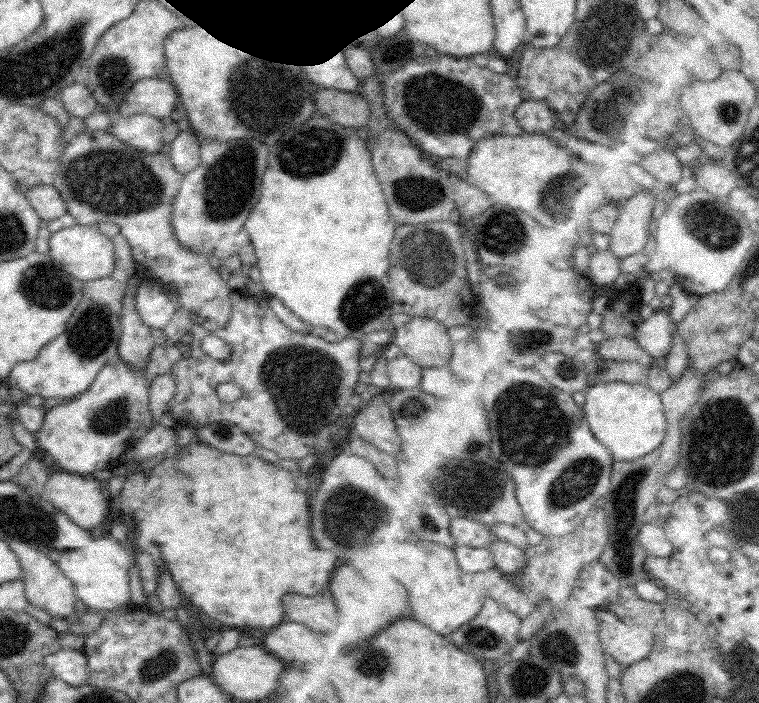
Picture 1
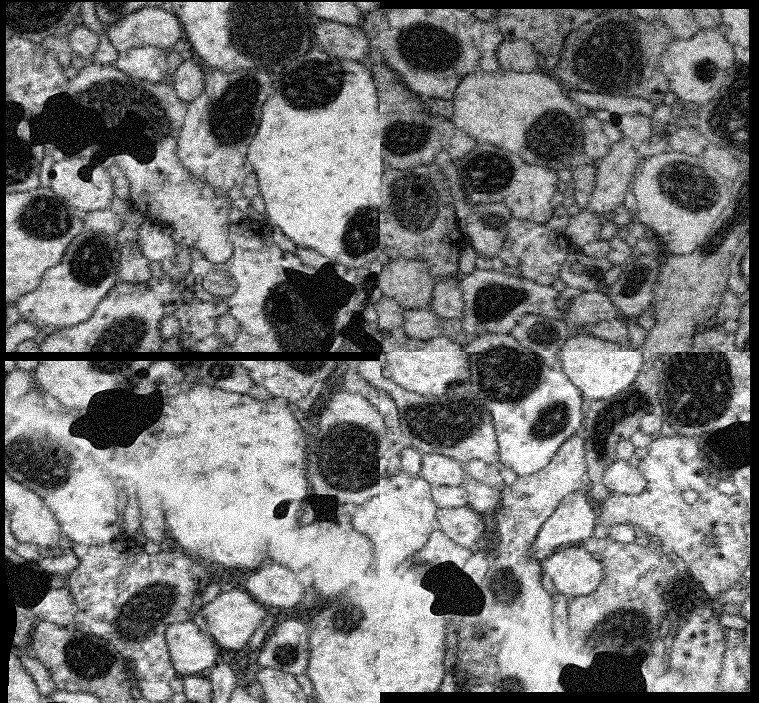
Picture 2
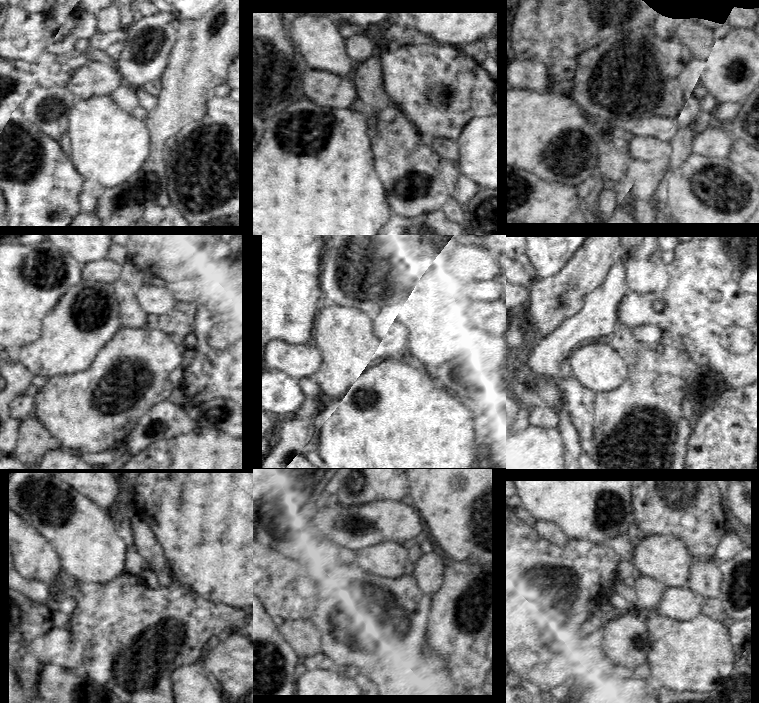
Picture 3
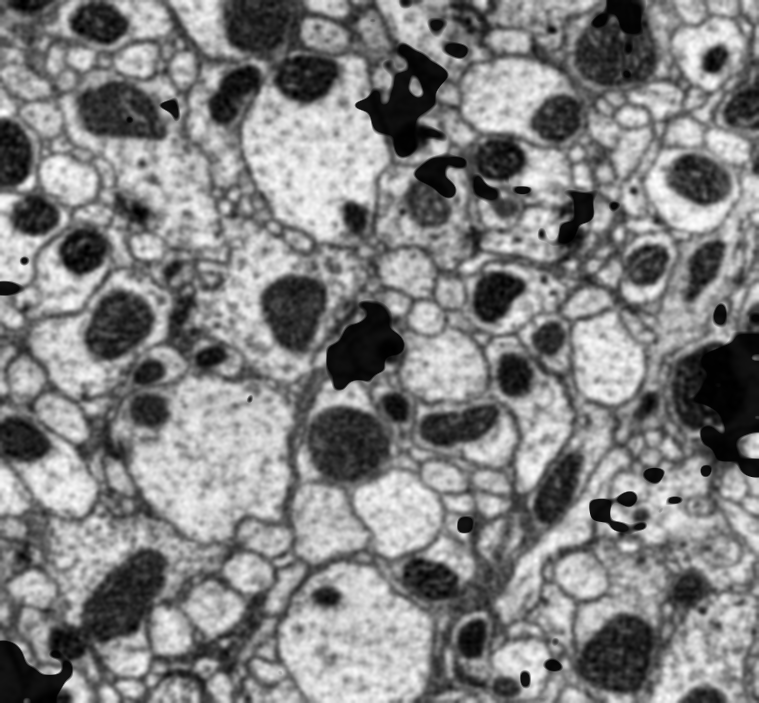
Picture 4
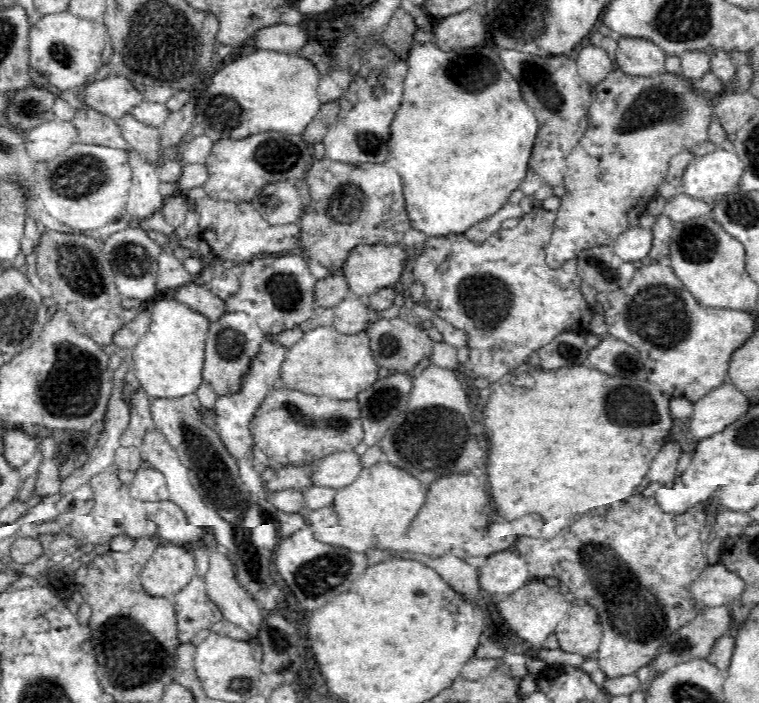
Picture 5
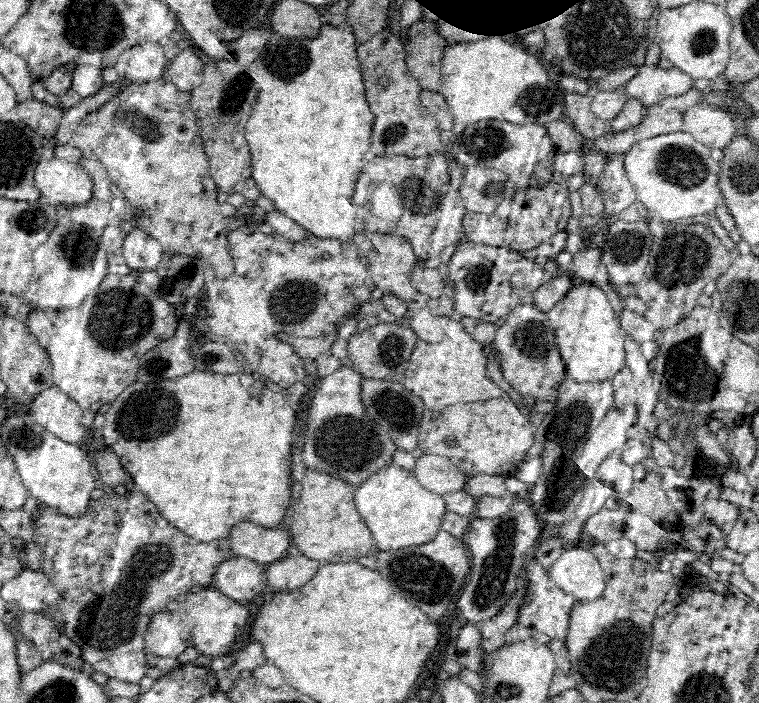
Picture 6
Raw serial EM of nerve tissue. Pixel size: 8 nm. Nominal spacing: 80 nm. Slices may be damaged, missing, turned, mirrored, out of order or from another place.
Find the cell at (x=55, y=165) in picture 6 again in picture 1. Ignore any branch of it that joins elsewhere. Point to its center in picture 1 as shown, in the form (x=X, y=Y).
(x=87, y=255)

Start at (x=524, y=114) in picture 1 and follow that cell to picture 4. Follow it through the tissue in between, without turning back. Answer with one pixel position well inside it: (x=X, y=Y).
(x=500, y=42)

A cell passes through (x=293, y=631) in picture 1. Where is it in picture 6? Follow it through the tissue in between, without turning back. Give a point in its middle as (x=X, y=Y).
(x=238, y=578)

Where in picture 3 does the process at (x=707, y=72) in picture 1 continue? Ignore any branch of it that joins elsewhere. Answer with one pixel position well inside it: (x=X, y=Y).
(x=698, y=40)

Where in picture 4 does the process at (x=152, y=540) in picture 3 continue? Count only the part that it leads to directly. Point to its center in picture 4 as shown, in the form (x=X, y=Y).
(x=116, y=475)

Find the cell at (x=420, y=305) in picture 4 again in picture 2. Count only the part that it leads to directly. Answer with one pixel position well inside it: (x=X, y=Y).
(x=421, y=324)

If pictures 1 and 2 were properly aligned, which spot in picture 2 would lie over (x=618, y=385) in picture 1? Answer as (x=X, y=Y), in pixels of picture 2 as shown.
(x=596, y=346)

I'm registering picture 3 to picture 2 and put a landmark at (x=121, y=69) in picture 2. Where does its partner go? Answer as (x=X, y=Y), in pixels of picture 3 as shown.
(x=364, y=569)

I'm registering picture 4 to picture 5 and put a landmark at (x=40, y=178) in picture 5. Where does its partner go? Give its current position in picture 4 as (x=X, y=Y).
(x=733, y=179)

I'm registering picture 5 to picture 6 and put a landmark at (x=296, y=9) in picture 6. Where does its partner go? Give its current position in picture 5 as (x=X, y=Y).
(x=468, y=17)

